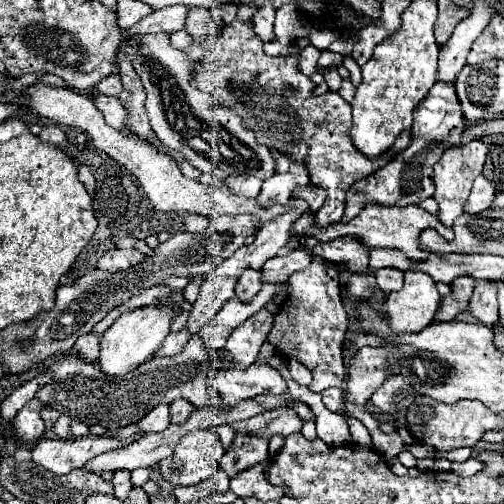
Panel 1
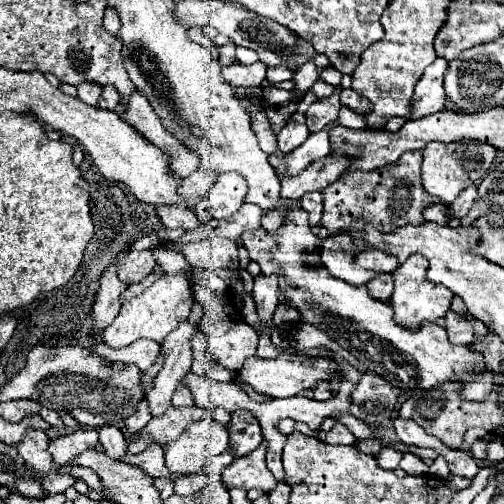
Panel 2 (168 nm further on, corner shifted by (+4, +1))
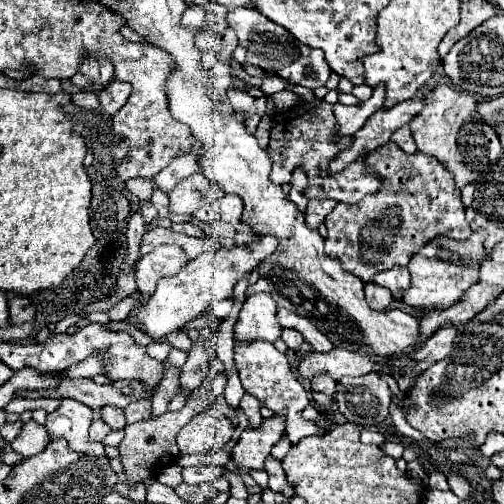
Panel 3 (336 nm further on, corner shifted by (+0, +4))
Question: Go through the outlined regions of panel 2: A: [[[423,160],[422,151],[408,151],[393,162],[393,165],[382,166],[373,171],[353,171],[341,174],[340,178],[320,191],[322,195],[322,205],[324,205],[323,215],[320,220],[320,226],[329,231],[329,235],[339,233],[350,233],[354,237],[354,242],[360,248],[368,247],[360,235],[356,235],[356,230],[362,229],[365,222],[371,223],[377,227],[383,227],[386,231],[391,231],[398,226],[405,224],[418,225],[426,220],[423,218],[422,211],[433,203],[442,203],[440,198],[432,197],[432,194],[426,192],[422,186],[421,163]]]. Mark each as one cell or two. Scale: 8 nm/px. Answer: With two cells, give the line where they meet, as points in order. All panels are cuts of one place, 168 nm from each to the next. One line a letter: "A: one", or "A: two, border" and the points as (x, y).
A: one

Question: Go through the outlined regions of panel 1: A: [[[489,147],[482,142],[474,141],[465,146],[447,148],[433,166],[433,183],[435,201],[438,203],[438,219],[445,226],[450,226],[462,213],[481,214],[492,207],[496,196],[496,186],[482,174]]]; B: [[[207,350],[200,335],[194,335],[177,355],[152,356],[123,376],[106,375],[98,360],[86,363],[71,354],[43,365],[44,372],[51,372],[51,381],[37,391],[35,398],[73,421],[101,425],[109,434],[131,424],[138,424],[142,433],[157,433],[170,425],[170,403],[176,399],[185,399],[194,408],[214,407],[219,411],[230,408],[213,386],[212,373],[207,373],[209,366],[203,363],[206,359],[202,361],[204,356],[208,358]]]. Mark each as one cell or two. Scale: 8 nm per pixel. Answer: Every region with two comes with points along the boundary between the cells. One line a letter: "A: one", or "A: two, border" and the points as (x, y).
A: two, border (481, 174), (473, 181), (469, 188), (468, 196), (463, 205), (464, 211)
B: two, border (169, 404), (167, 402), (158, 402), (138, 423)

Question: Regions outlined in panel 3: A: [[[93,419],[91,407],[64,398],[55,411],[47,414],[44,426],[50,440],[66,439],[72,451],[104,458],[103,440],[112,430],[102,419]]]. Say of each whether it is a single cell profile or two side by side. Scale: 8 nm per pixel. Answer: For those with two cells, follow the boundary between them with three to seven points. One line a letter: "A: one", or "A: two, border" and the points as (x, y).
A: two, border (93, 420), (88, 428), (88, 436), (95, 441), (102, 442)

